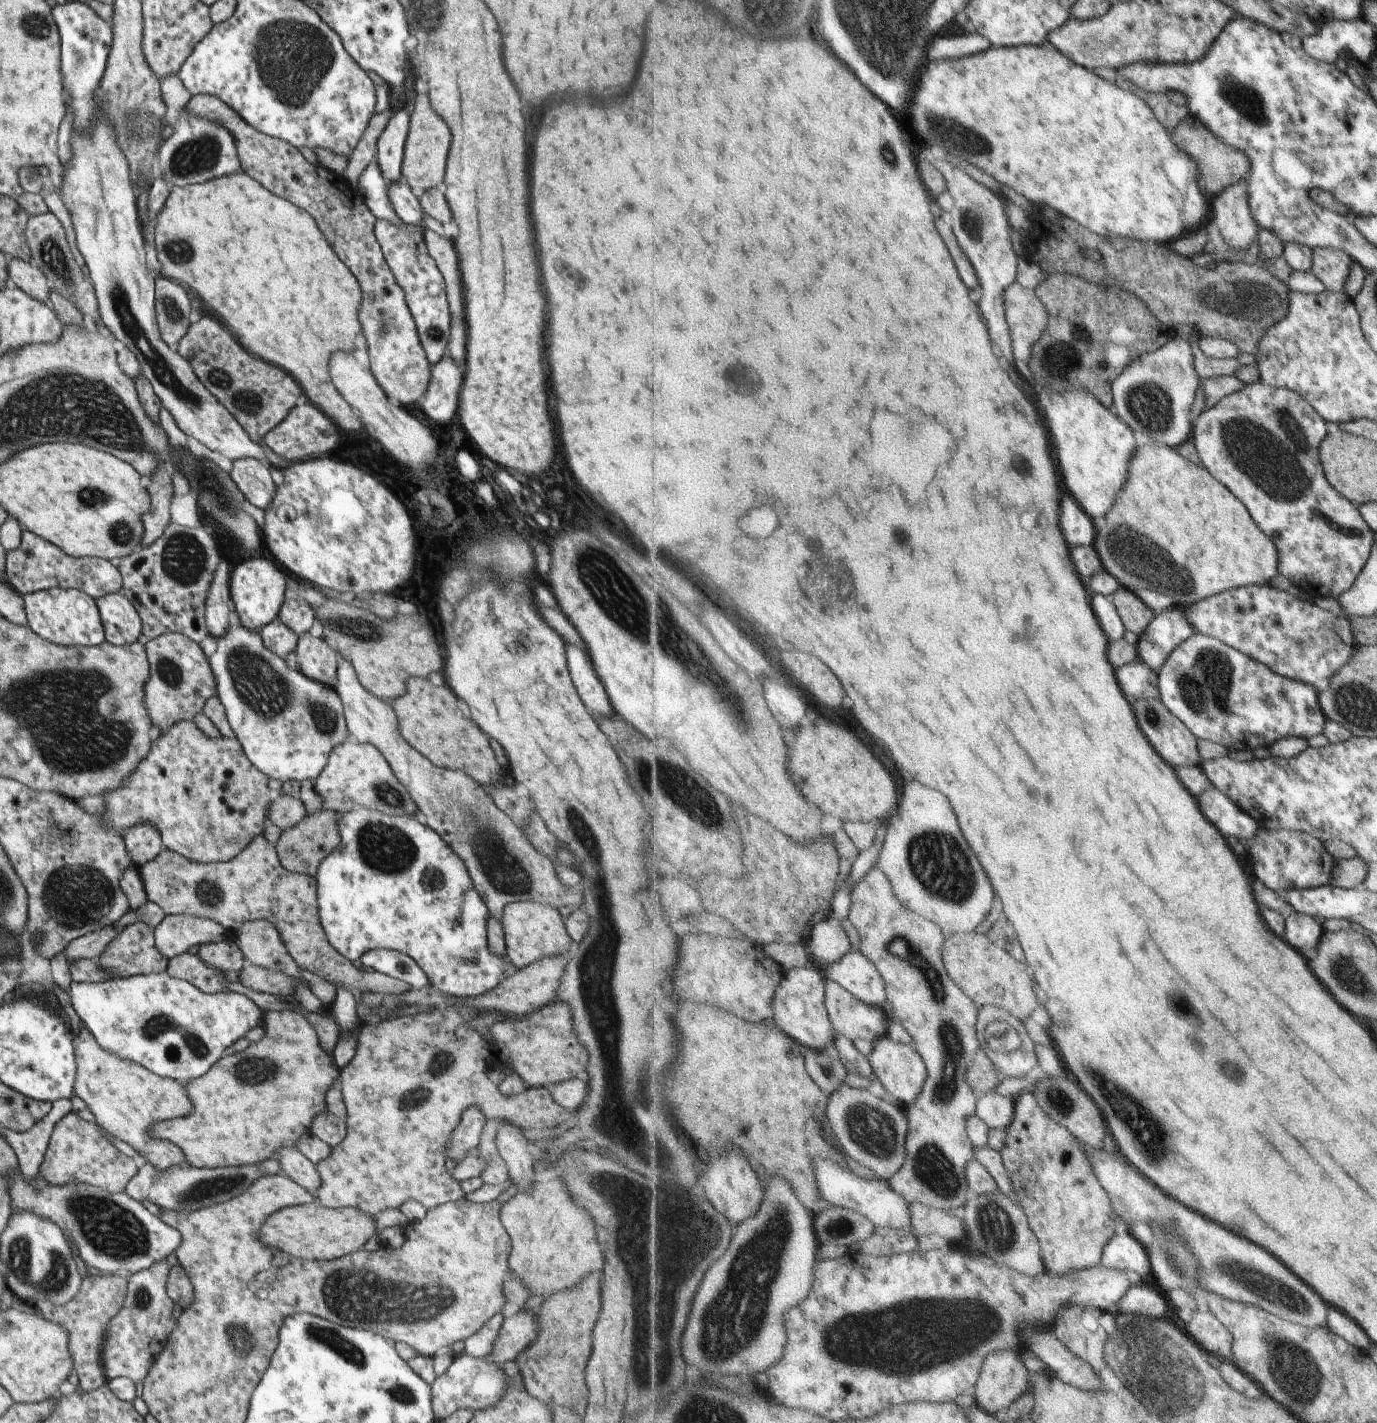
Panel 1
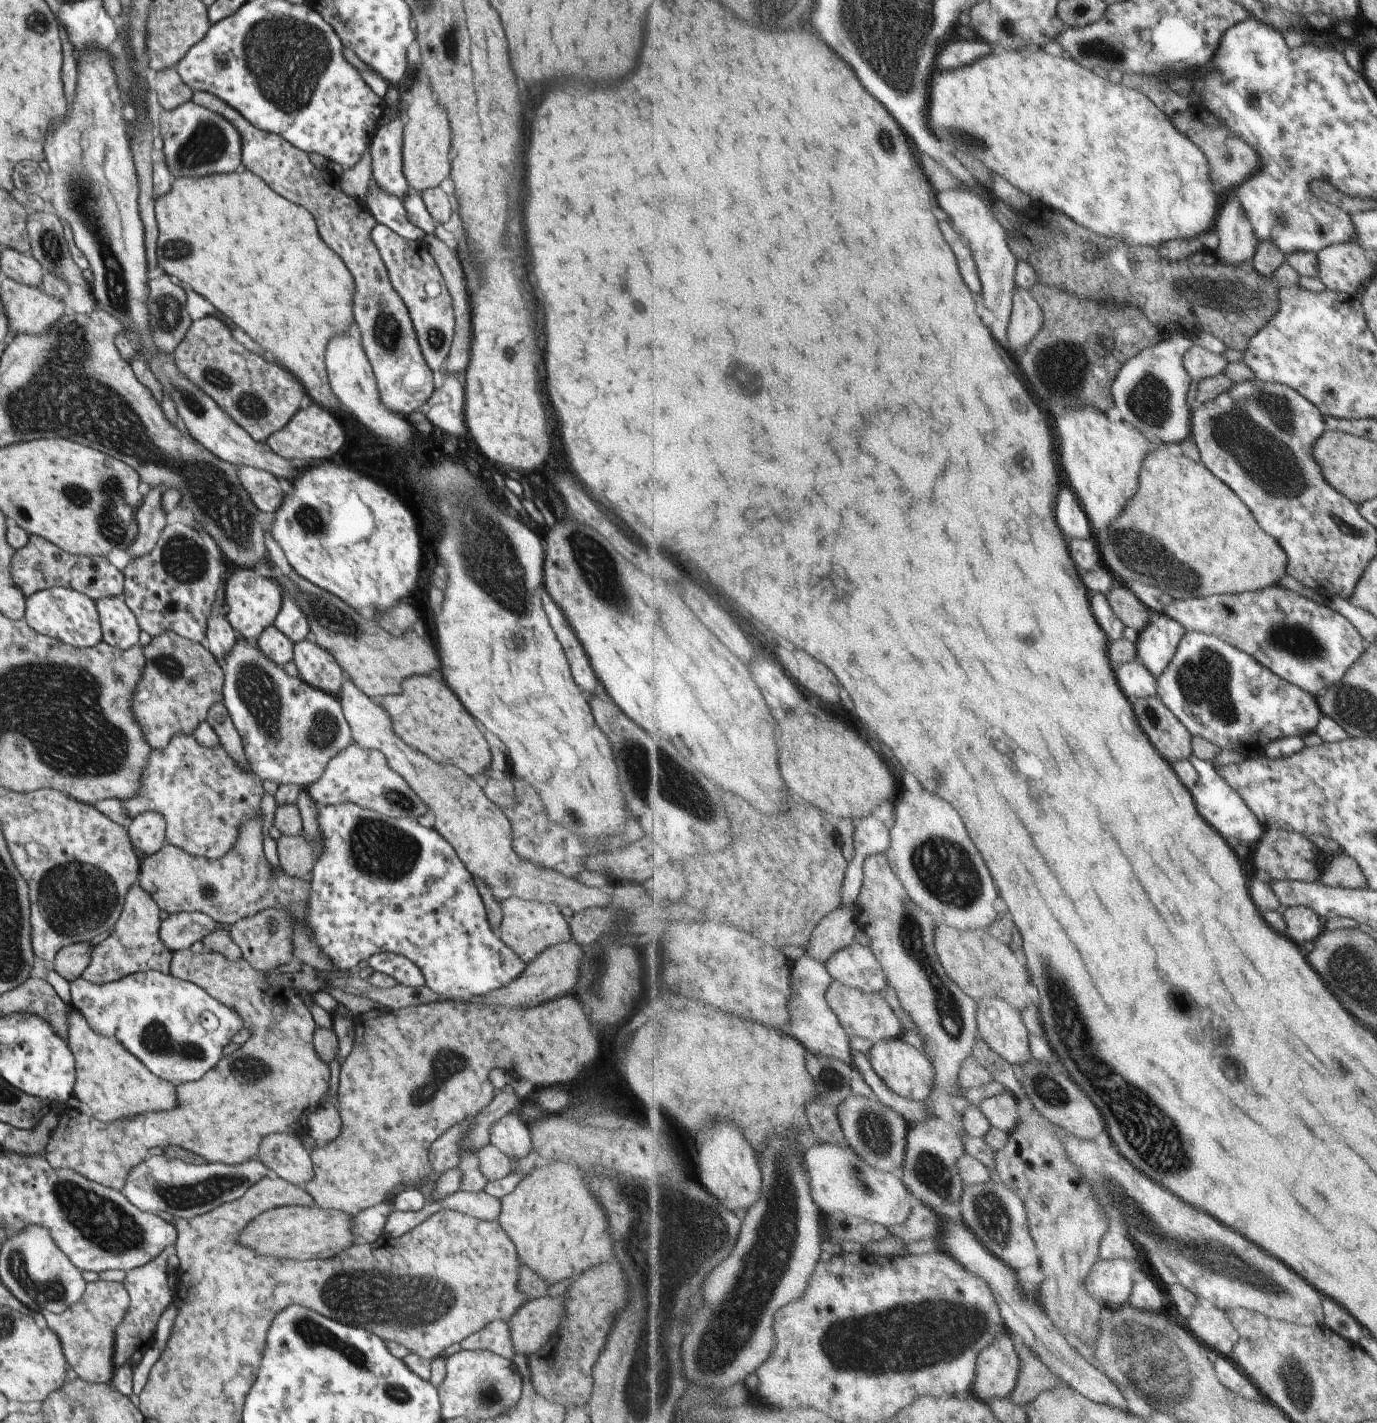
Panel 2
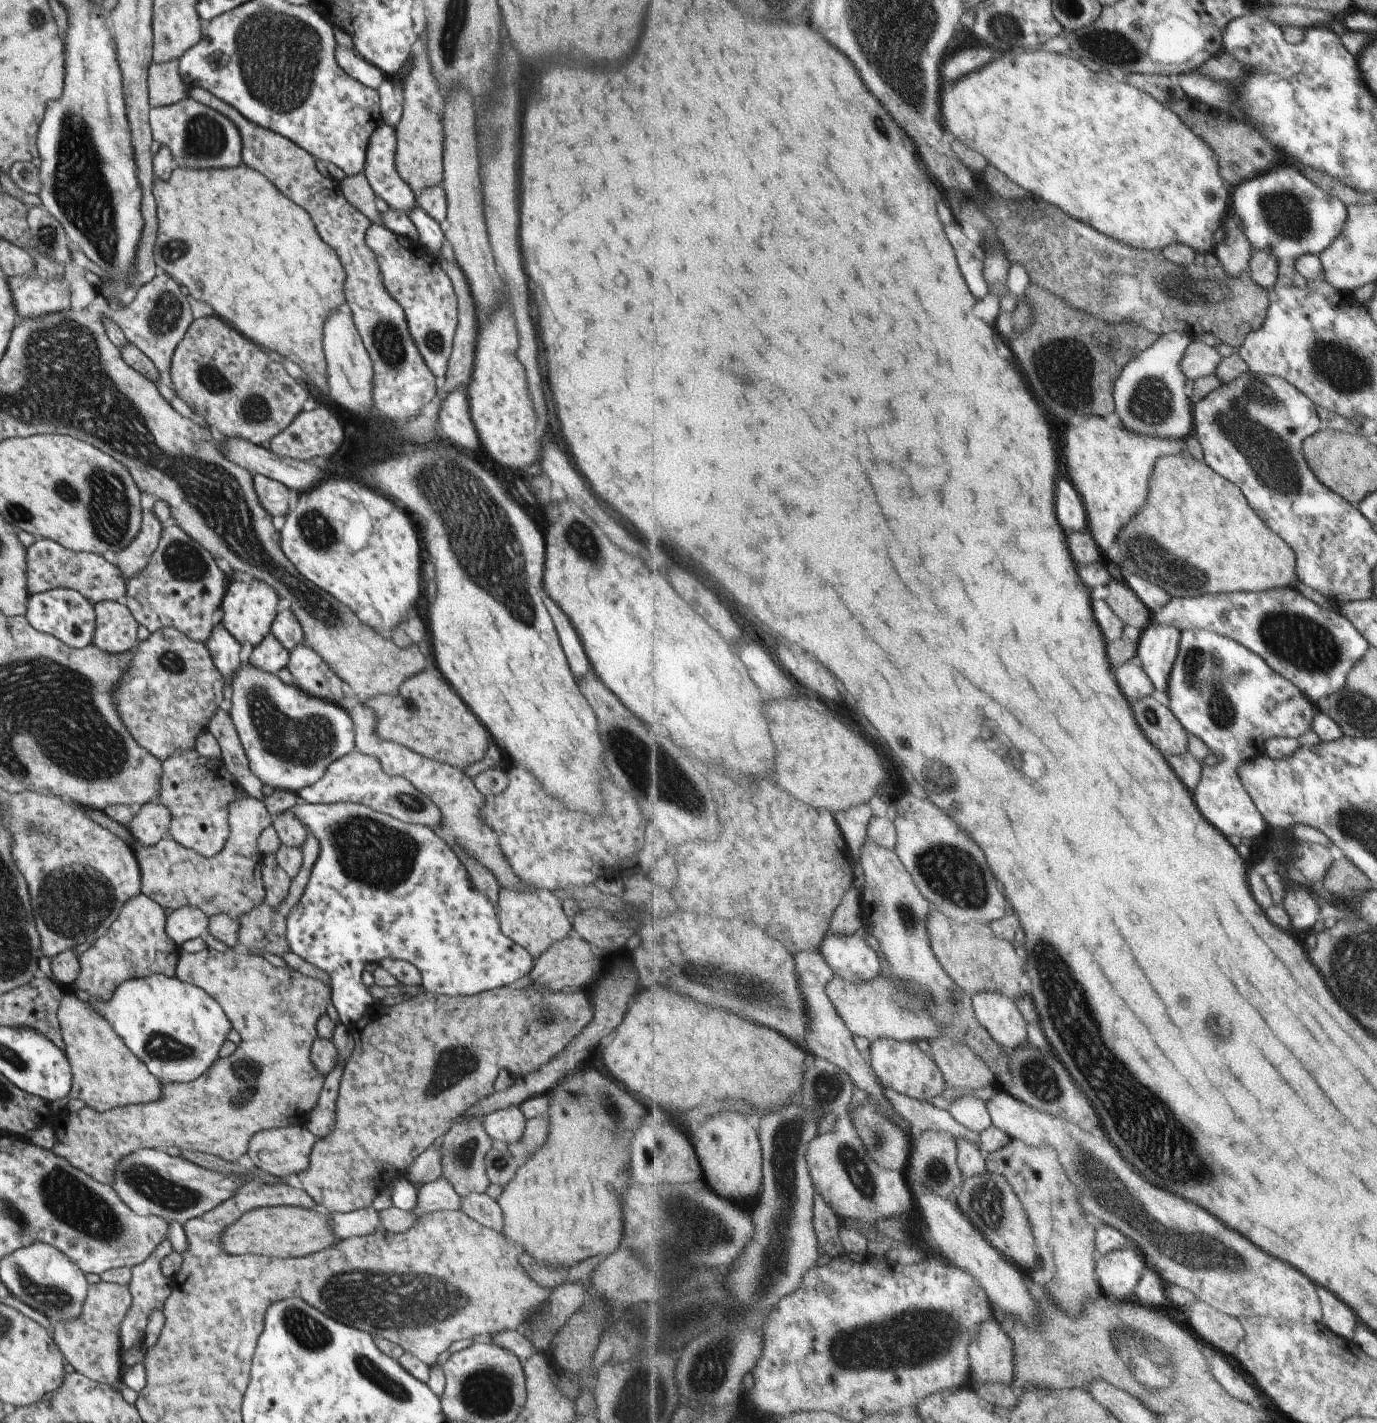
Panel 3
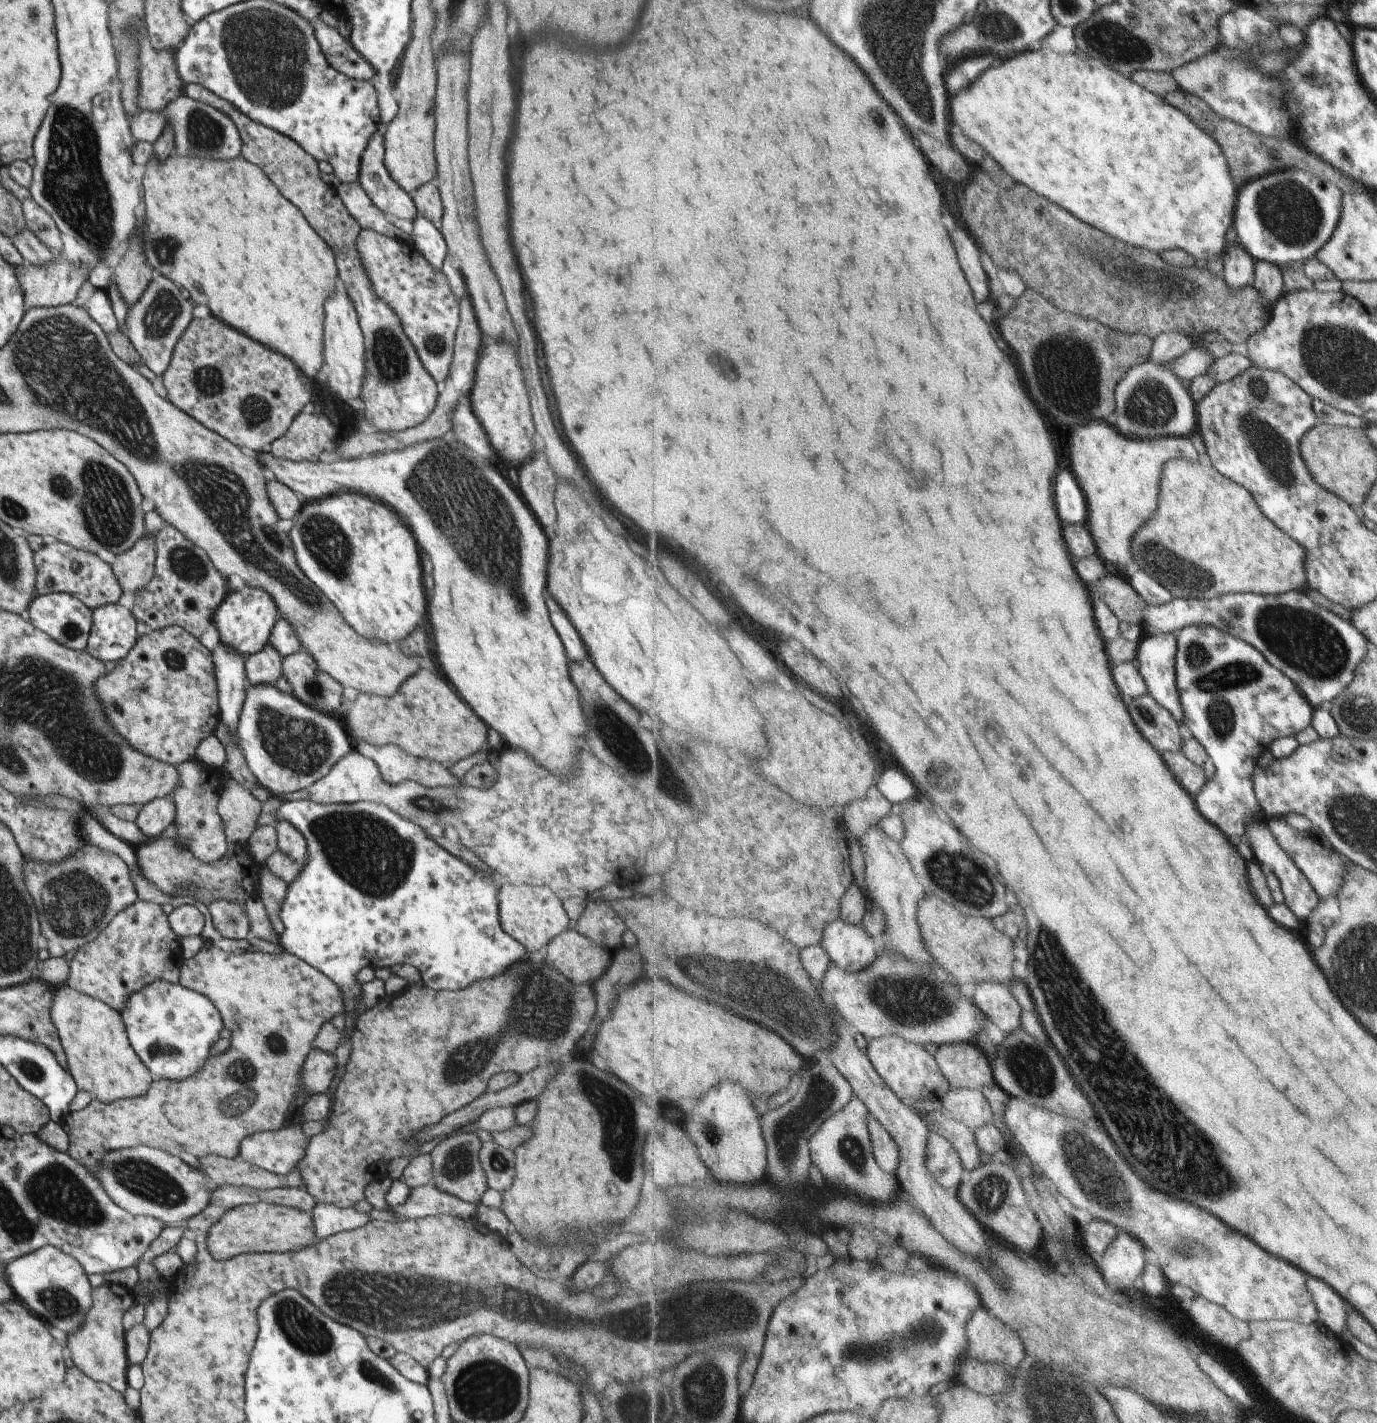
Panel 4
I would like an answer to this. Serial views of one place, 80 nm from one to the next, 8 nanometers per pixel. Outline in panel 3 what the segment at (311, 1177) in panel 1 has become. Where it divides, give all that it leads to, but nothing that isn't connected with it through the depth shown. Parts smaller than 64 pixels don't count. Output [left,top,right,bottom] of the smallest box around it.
[246,1123,314,1180]

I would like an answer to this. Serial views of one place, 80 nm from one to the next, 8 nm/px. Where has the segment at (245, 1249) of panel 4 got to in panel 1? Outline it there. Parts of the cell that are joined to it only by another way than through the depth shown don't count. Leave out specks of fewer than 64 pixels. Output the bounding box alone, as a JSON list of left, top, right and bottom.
[259,1203,376,1260]

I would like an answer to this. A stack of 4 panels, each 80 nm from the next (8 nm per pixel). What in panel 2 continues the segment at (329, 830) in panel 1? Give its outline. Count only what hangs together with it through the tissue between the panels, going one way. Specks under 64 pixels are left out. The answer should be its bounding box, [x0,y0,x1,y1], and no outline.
[276,832,324,879]

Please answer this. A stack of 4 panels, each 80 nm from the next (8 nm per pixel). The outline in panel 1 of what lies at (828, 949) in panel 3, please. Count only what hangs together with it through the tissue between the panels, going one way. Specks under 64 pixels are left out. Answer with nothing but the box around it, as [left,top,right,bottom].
[827,951,888,1009]

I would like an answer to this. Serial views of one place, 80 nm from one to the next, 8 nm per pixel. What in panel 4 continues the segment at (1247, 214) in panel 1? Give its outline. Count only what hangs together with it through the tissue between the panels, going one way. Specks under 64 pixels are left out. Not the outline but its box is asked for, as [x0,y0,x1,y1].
[1222,242,1256,290]

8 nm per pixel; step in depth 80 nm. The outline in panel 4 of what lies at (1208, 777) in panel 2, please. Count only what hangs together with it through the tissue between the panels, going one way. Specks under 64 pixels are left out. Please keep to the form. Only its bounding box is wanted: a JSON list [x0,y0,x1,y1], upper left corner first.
[1176,625,1314,836]

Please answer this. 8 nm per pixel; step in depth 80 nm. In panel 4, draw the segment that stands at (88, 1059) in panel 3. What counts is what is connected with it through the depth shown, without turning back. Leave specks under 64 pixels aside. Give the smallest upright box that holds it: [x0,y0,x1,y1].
[49,983,153,1104]

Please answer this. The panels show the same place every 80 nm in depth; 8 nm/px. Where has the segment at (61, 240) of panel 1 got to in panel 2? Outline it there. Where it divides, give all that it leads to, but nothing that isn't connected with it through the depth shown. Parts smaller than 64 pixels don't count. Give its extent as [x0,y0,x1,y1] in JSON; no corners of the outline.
[27,208,91,295]

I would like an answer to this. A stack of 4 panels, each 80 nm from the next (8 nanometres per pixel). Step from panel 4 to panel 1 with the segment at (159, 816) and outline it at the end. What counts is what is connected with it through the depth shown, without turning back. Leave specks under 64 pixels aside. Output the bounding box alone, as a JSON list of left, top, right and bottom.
[120,823,163,867]

